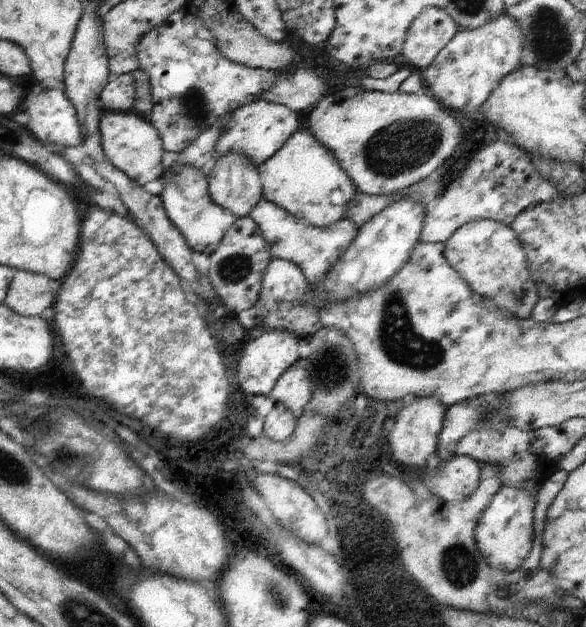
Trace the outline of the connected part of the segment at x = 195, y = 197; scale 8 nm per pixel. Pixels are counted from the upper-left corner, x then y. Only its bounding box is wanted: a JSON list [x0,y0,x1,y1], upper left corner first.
[160,165,238,255]

